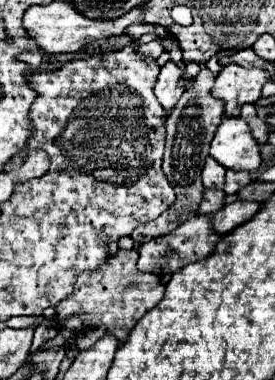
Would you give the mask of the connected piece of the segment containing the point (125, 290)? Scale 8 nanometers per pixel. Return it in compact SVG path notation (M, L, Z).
M117 250L93 272L81 272L81 276L77 276L73 292L65 300L61 300L61 304L57 304L55 320L61 322L61 328L79 332L85 328L105 326L109 334L125 342L129 328L133 328L137 320L163 298L165 292L165 284L159 276L141 272L135 264L137 250Z

